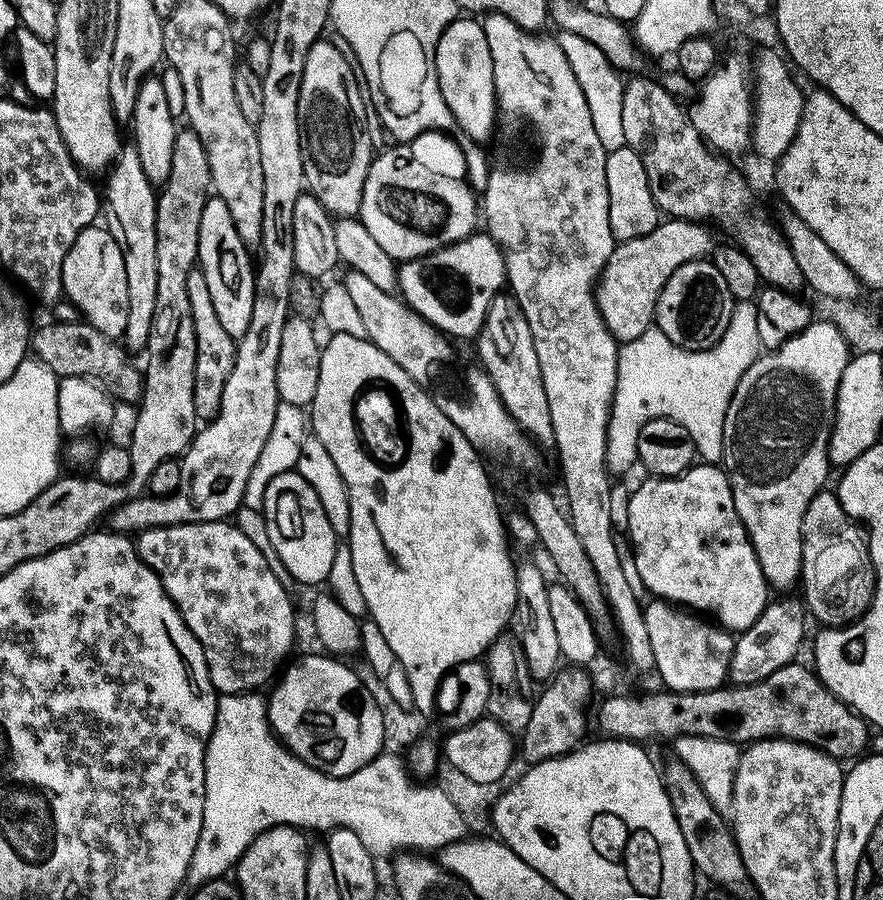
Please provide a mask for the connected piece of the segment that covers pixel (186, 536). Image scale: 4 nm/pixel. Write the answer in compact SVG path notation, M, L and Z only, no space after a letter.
M222 520L148 528L135 537L134 543L136 555L158 574L166 594L182 614L194 638L198 638L210 682L217 693L239 696L241 692L259 689L259 684L268 679L271 681L277 675L278 669L289 659L288 651L296 636L296 616L292 613L292 600L283 582L276 577L277 569L268 565L263 550L242 529Z

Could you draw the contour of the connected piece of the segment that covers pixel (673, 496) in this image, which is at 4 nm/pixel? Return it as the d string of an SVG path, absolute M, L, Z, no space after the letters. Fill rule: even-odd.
M697 463L681 476L644 478L628 500L630 552L636 555L634 576L652 591L653 597L707 614L721 628L739 634L754 626L758 614L770 603L770 585L754 554L754 546L734 510L732 487L723 467Z

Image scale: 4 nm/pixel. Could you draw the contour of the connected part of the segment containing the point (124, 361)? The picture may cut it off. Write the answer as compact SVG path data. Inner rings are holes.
M83 322L59 323L44 324L37 332L35 329L31 333L30 348L35 359L48 367L57 378L66 376L95 378L106 385L107 391L117 401L125 400L126 403L135 405L144 391L144 381L141 369L139 367L136 369L128 361L129 353L113 337L94 330L94 326Z

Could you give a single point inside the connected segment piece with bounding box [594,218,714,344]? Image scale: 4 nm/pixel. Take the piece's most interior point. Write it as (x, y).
(628, 289)

